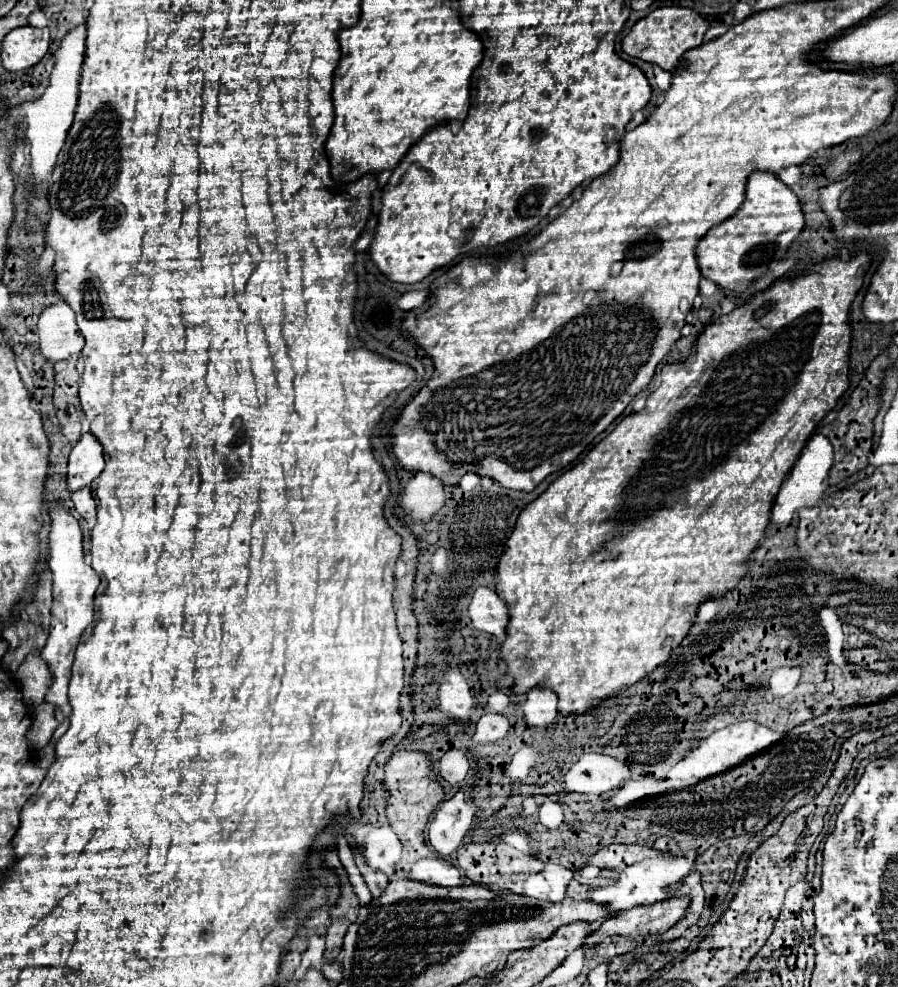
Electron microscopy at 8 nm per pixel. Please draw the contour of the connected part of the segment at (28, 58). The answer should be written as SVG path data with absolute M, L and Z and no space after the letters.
M17 27L13 29L1 49L3 67L9 71L21 71L37 65L43 55L49 51L49 29L35 27Z

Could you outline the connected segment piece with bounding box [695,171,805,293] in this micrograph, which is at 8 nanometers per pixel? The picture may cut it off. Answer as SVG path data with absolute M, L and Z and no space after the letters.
M751 173L743 205L733 217L715 225L699 241L695 257L699 271L721 289L743 293L757 277L761 277L771 261L783 259L793 239L803 231L803 213L797 195L781 183L773 173Z

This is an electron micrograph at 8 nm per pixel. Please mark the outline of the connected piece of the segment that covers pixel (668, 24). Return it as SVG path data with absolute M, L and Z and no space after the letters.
M661 7L661 9L651 11L645 19L641 19L633 25L629 35L623 39L621 49L629 57L637 57L637 59L655 63L667 71L675 71L683 53L689 49L695 49L703 43L703 35L707 29L709 29L709 23L693 9Z

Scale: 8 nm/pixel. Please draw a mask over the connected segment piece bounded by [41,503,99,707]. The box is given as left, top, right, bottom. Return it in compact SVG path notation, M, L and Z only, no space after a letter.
M53 503L49 507L49 515L51 515L49 567L53 571L53 605L51 605L51 633L41 655L47 661L49 669L53 671L53 685L49 687L45 701L53 703L55 707L65 707L69 703L67 683L71 677L75 649L81 639L81 633L93 621L93 599L95 599L95 589L99 585L99 575L95 573L91 565L85 563L83 533L81 533L79 521L65 509L63 503Z

